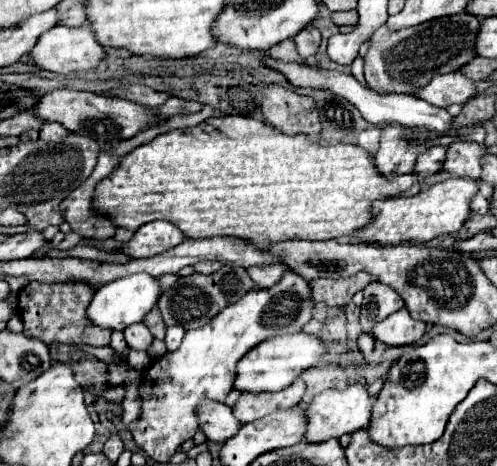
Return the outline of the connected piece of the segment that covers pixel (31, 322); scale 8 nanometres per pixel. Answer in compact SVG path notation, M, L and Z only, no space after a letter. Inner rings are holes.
M30 282L18 294L18 314L24 320L24 334L30 338L40 338L48 346L53 343L108 346L112 332L92 324L86 316L94 292L96 288L86 282Z

